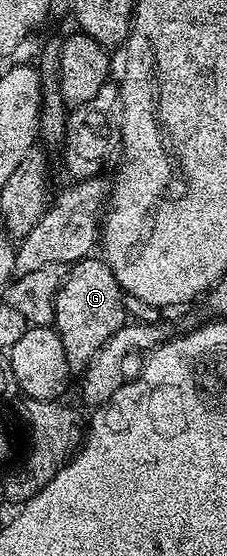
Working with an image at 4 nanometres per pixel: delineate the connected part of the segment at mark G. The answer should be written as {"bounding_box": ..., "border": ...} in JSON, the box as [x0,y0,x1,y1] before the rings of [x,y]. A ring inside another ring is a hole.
{"bounding_box":[53,257,127,372],"border":[[[87,257],[67,270],[54,301],[53,328],[64,345],[64,357],[71,372],[85,371],[96,353],[122,327],[127,326],[126,299],[105,258]]]}

